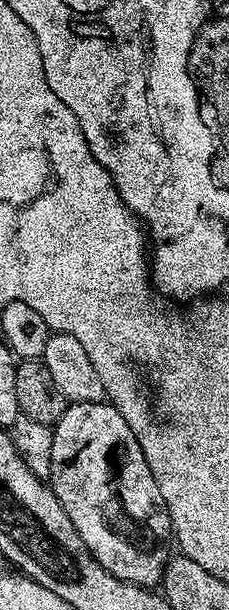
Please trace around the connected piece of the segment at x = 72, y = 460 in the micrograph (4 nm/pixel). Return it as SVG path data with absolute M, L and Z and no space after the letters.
M103 401L68 404L63 418L53 428L55 434L49 484L65 515L69 515L69 523L73 523L93 559L97 559L109 575L130 585L158 586L169 560L167 540L170 542L173 537L171 516L161 499L157 483L151 478L139 438L133 435L129 423L125 423L114 405Z

